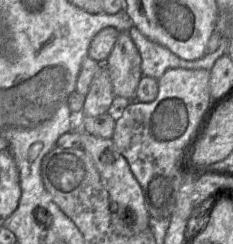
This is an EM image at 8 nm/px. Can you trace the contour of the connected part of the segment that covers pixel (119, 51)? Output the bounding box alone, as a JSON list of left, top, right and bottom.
[104,31,142,100]

